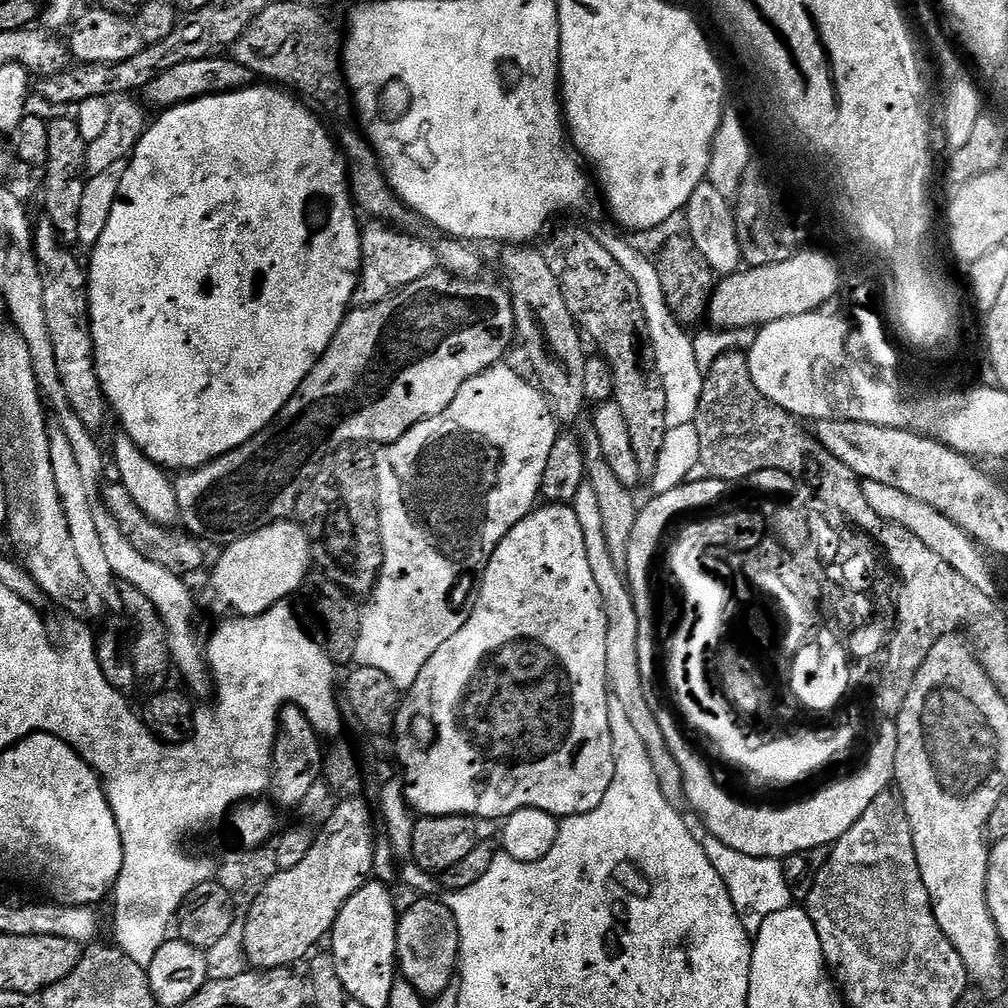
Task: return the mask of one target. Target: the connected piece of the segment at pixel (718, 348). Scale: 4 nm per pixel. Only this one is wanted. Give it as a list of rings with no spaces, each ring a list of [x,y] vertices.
[[[602,226],[594,228],[591,233],[596,242],[602,244],[624,273],[629,274],[637,287],[641,299],[643,316],[647,322],[647,334],[654,350],[655,362],[663,378],[666,390],[666,424],[668,428],[691,424],[696,419],[698,402],[701,401],[704,377],[714,362],[724,353],[733,351],[747,352],[756,341],[756,328],[717,329],[708,327],[700,331],[693,342],[688,338],[689,332],[674,318],[662,292],[662,280],[652,261],[634,245],[625,240],[619,231],[608,230]]]

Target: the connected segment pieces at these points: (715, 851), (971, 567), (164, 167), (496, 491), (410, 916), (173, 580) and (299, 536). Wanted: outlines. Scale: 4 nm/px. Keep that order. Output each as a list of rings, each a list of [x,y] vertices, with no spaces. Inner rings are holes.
[[[705,835],[702,843],[706,858],[710,858],[710,866],[714,866],[714,870],[718,870],[718,878],[726,882],[726,890],[734,902],[734,910],[738,910],[738,918],[748,933],[756,933],[762,922],[770,918],[770,914],[778,914],[778,910],[786,910],[793,903],[790,886],[786,886],[784,865],[780,860],[738,854],[738,850],[730,850],[726,842],[710,835]]]
[[[865,480],[862,485],[866,502],[870,502],[870,507],[885,522],[909,531],[919,543],[924,543],[922,545],[925,549],[940,556],[943,562],[949,563],[975,589],[982,590],[982,593],[993,597],[997,595],[996,576],[992,573],[991,566],[988,565],[987,558],[989,557],[972,539],[972,536],[966,534],[966,530],[962,530],[962,526],[958,526],[953,520],[946,518],[938,510],[934,510],[934,506],[926,506],[926,502],[918,502],[918,498],[910,498],[910,494],[902,494],[902,490],[894,486],[882,486],[882,482],[873,480]]]
[[[256,82],[247,88],[240,88],[236,92],[216,92],[212,96],[203,96],[197,100],[176,104],[172,108],[161,111],[157,115],[160,117],[157,120],[155,117],[144,129],[144,137],[137,142],[135,150],[127,161],[128,169],[120,183],[120,193],[114,202],[114,210],[110,210],[110,218],[106,218],[106,230],[102,230],[102,238],[98,238],[98,242],[90,250],[92,261],[87,261],[86,264],[88,301],[90,302],[90,318],[94,334],[94,350],[96,351],[96,373],[100,379],[104,396],[108,400],[109,409],[114,413],[114,416],[120,419],[120,424],[124,427],[121,428],[123,435],[129,436],[138,446],[138,450],[142,450],[142,454],[146,454],[146,458],[150,458],[165,470],[201,468],[202,465],[217,460],[219,456],[241,448],[247,440],[257,436],[284,409],[286,402],[290,402],[290,398],[296,393],[298,386],[306,378],[306,374],[310,374],[310,370],[320,361],[322,354],[330,346],[338,326],[342,326],[345,316],[353,307],[352,299],[356,293],[356,287],[360,284],[360,267],[362,266],[362,238],[360,237],[362,224],[361,221],[356,221],[358,209],[353,201],[352,193],[348,190],[347,163],[334,136],[324,129],[323,122],[315,114],[317,115],[307,103],[301,102],[291,91],[280,86],[269,86],[264,82]],[[312,199],[316,199],[317,210],[322,215],[328,216],[328,221],[321,228],[311,228],[308,225],[308,203]]]
[[[501,362],[493,368],[487,368],[482,374],[470,378],[470,382],[466,382],[462,386],[462,390],[458,390],[458,398],[454,398],[454,402],[450,402],[450,406],[446,406],[446,410],[442,410],[442,414],[434,414],[434,418],[419,420],[409,432],[402,434],[402,438],[398,438],[392,444],[385,444],[379,449],[376,457],[376,481],[378,482],[380,541],[384,547],[384,564],[380,568],[380,576],[376,580],[376,586],[373,588],[371,596],[367,597],[365,604],[368,605],[365,608],[361,607],[358,612],[360,629],[354,650],[354,661],[362,668],[382,670],[382,674],[386,674],[386,678],[390,678],[390,682],[394,682],[394,686],[398,689],[412,688],[418,674],[422,674],[422,666],[426,666],[426,662],[430,662],[430,658],[434,658],[438,646],[442,646],[442,642],[454,638],[454,634],[458,634],[458,630],[462,630],[469,614],[470,601],[478,588],[477,577],[475,575],[472,577],[471,572],[483,573],[484,567],[488,565],[488,559],[492,557],[498,546],[498,542],[502,542],[502,538],[506,538],[506,534],[510,534],[510,530],[514,526],[518,526],[518,522],[522,522],[522,518],[529,516],[541,499],[542,473],[546,471],[546,462],[550,459],[550,449],[554,447],[558,435],[558,425],[556,415],[550,410],[544,393],[531,379],[529,380],[523,380],[508,365],[508,362]]]
[[[416,898],[408,909],[399,913],[396,921],[396,962],[403,979],[418,990],[418,994],[431,998],[442,994],[453,985],[458,972],[460,939],[454,914],[443,899]]]
[[[103,506],[93,507],[93,512],[94,527],[97,528],[99,537],[102,538],[102,547],[106,559],[110,562],[110,570],[114,570],[117,580],[125,580],[130,582],[130,586],[138,586],[138,590],[142,590],[142,594],[146,594],[146,598],[154,602],[160,619],[164,621],[164,628],[168,631],[168,651],[172,653],[175,671],[177,673],[180,671],[184,675],[185,682],[189,684],[187,687],[193,693],[204,692],[207,688],[209,691],[210,673],[206,652],[201,641],[199,644],[195,634],[192,633],[192,611],[195,610],[196,604],[192,601],[191,590],[184,585],[185,581],[181,577],[150,562],[150,558],[142,558],[142,554],[138,554],[138,550],[130,546],[118,522],[114,522],[114,516]]]
[[[292,518],[262,526],[227,545],[221,552],[224,553],[217,558],[216,569],[212,572],[212,592],[222,607],[233,608],[231,611],[237,616],[257,616],[270,610],[270,606],[283,604],[289,598],[295,597],[314,568],[312,542],[304,525]]]

